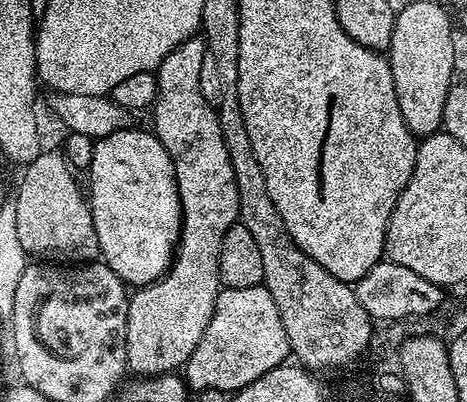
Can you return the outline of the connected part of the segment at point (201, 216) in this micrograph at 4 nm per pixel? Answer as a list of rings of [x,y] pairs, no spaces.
[[[196,36],[185,40],[180,46],[173,48],[169,56],[165,56],[157,71],[159,91],[153,107],[153,115],[155,114],[153,133],[161,140],[165,152],[169,152],[173,160],[183,209],[183,226],[179,229],[179,245],[175,248],[175,257],[167,273],[156,282],[138,287],[129,298],[125,332],[126,369],[135,376],[169,374],[186,367],[189,356],[193,356],[197,344],[201,344],[201,336],[205,336],[205,328],[209,328],[209,320],[217,304],[217,296],[221,289],[219,284],[221,240],[225,232],[229,232],[229,228],[239,222],[237,180],[233,180],[233,164],[229,160],[229,152],[221,136],[221,124],[213,108],[209,108],[205,96],[201,96],[201,63],[205,61],[206,51],[207,43],[202,37]]]

